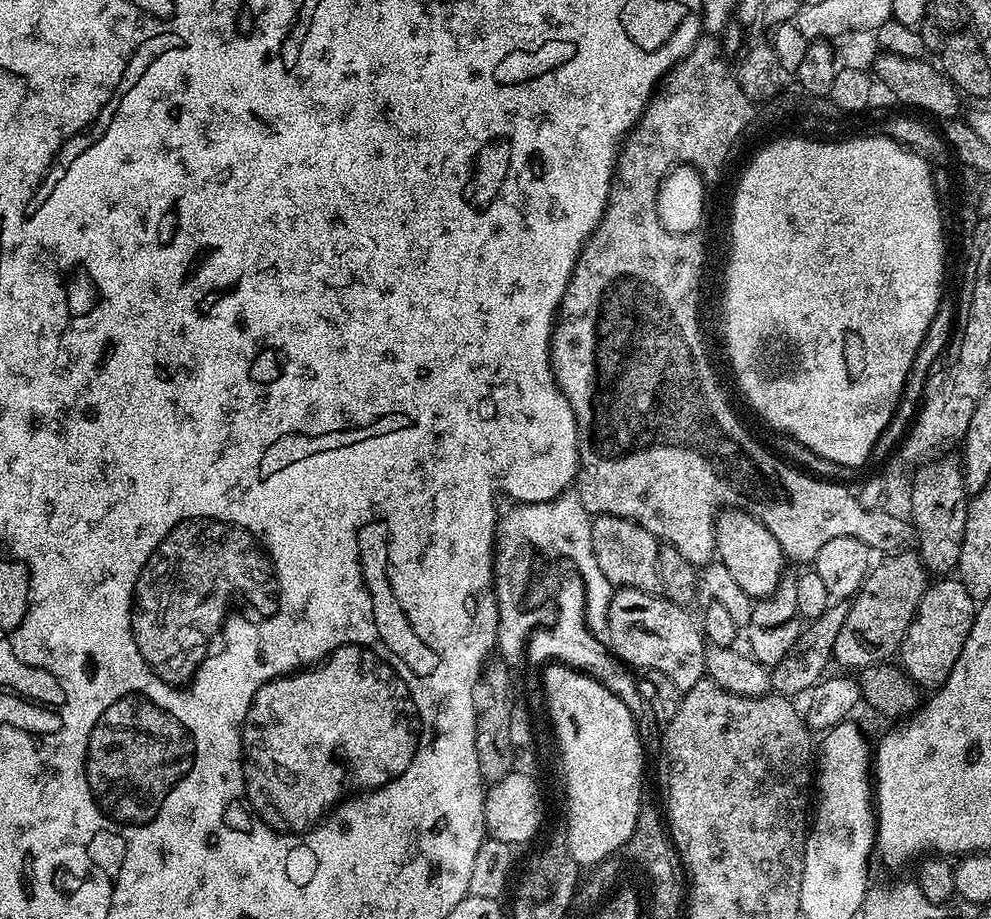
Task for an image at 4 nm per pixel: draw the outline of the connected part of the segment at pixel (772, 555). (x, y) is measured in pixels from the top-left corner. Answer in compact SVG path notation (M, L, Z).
M738 508L721 511L716 517L716 556L722 566L730 570L738 586L742 586L742 590L753 598L771 596L786 572L786 557L778 538L774 538L774 534L770 534L760 520L755 520L748 512Z

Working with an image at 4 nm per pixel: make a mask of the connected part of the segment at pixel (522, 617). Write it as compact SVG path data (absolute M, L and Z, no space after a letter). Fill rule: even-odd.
M569 490L550 502L537 504L513 503L499 513L496 521L496 546L494 549L494 587L496 605L500 621L496 631L496 645L501 652L503 663L513 670L519 670L526 664L526 653L529 641L540 628L536 620L540 620L540 612L536 612L536 560L540 560L540 552L544 556L572 556L576 564L580 564L580 572L584 572L584 580L588 580L588 588L592 588L592 612L596 616L608 616L608 607L612 601L613 584L606 574L598 570L598 558L594 558L592 545L593 517L584 509L579 495Z

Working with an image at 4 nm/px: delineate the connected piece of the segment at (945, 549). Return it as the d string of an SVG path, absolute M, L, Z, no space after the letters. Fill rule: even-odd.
M933 459L915 469L917 472L912 480L912 493L908 496L908 504L912 507L910 520L916 530L918 545L920 544L919 558L929 573L944 578L960 567L970 493L964 485L961 461L940 459Z

